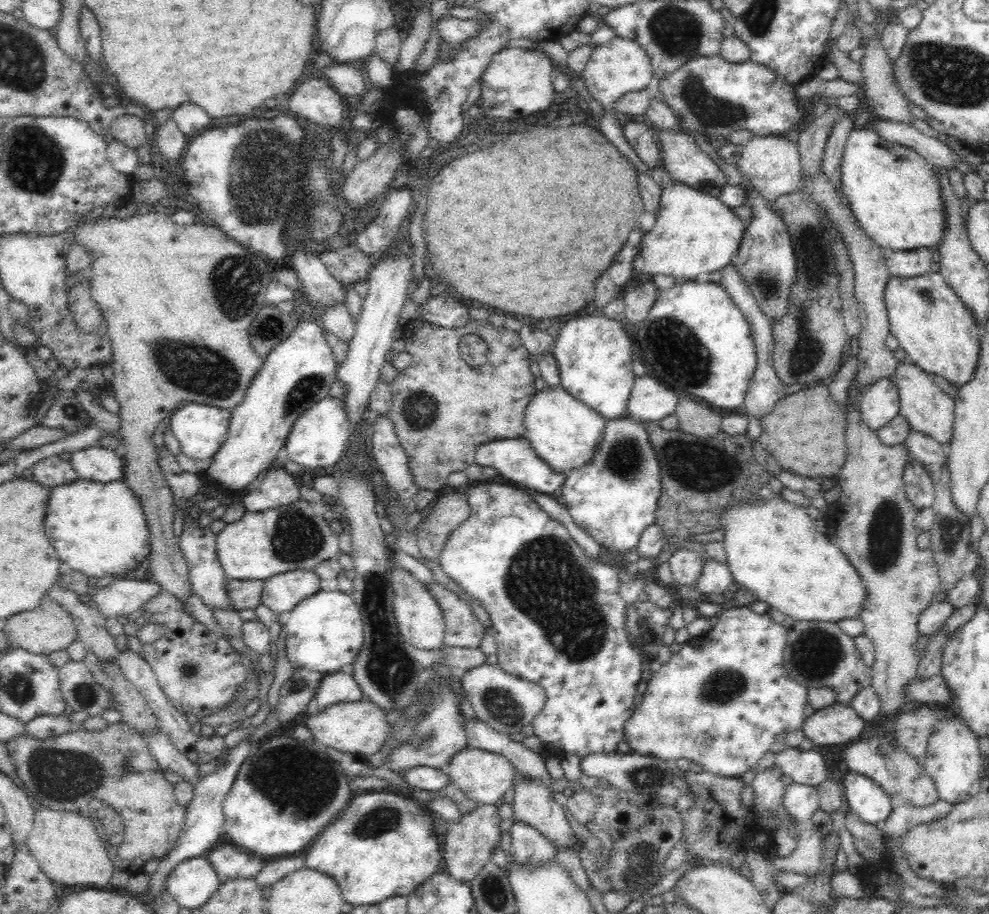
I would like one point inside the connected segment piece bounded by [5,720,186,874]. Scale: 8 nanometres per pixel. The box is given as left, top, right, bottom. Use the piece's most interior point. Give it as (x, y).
(66, 772)

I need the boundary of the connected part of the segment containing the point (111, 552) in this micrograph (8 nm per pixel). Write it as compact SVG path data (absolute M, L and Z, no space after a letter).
M77 479L52 487L43 530L63 568L88 577L102 578L134 571L151 552L144 510L123 480L103 483Z

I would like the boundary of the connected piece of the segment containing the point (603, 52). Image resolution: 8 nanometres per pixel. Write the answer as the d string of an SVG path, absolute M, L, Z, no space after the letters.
M617 36L607 44L594 46L590 61L580 76L584 78L586 89L591 98L598 102L602 108L610 110L612 106L615 106L618 98L627 92L646 90L650 78L652 78L652 67L650 67L650 58L638 45L638 42Z

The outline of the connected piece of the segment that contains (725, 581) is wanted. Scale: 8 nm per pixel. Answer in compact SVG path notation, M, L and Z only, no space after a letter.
M704 559L700 576L694 582L702 594L721 594L734 587L730 571L725 562L714 559Z

